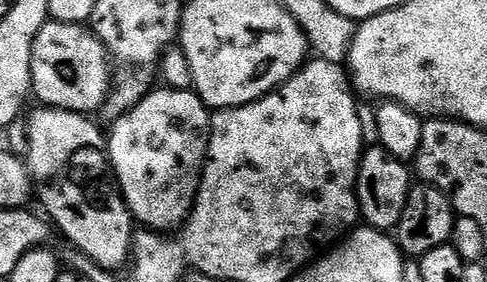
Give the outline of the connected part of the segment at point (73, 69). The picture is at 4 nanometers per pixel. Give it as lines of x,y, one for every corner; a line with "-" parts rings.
50,21
40,30
32,50
32,95
40,98
43,106
59,107
61,111
99,112
113,82
110,56
87,26

